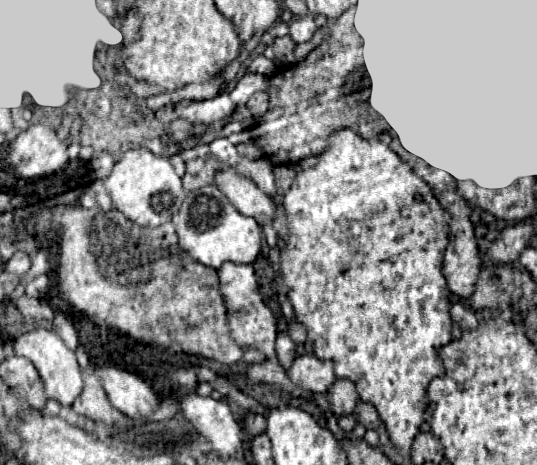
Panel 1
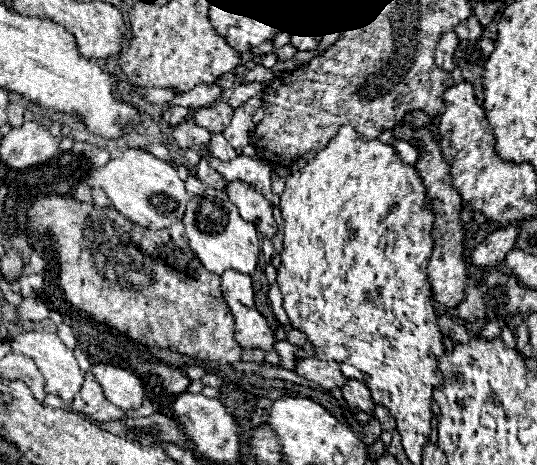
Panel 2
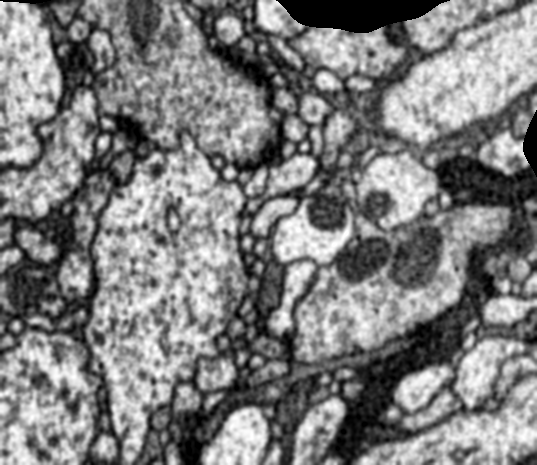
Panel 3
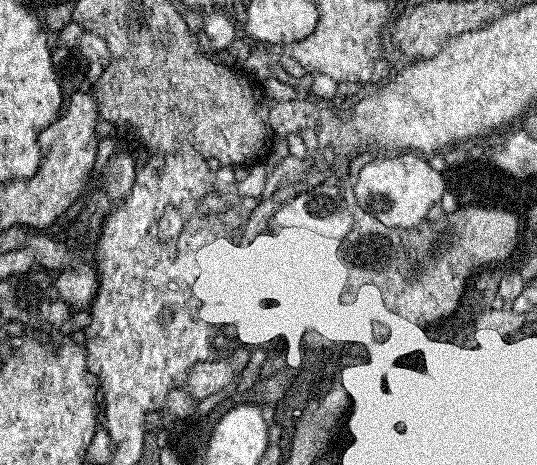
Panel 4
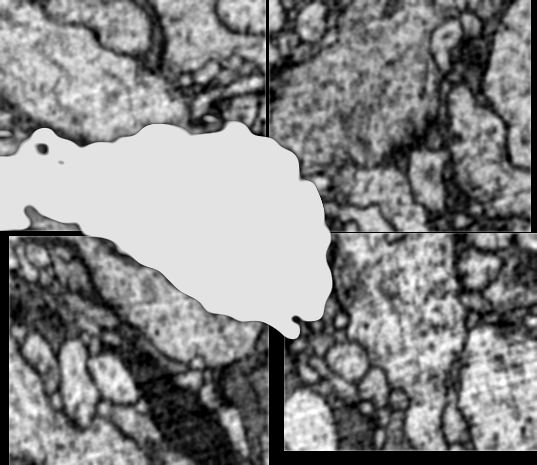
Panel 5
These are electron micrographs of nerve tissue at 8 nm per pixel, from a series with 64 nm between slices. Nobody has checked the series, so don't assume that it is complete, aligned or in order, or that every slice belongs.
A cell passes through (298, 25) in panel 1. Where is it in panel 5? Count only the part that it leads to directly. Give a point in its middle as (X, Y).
(311, 24)

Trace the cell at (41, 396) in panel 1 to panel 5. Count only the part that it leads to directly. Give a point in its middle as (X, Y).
(38, 353)

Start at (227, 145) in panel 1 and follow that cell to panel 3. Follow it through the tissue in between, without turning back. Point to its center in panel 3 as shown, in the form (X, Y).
(314, 132)

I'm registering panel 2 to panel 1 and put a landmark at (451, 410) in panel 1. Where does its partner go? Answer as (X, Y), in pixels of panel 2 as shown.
(453, 426)

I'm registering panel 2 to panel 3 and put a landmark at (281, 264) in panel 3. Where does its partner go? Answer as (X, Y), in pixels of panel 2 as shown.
(252, 275)

